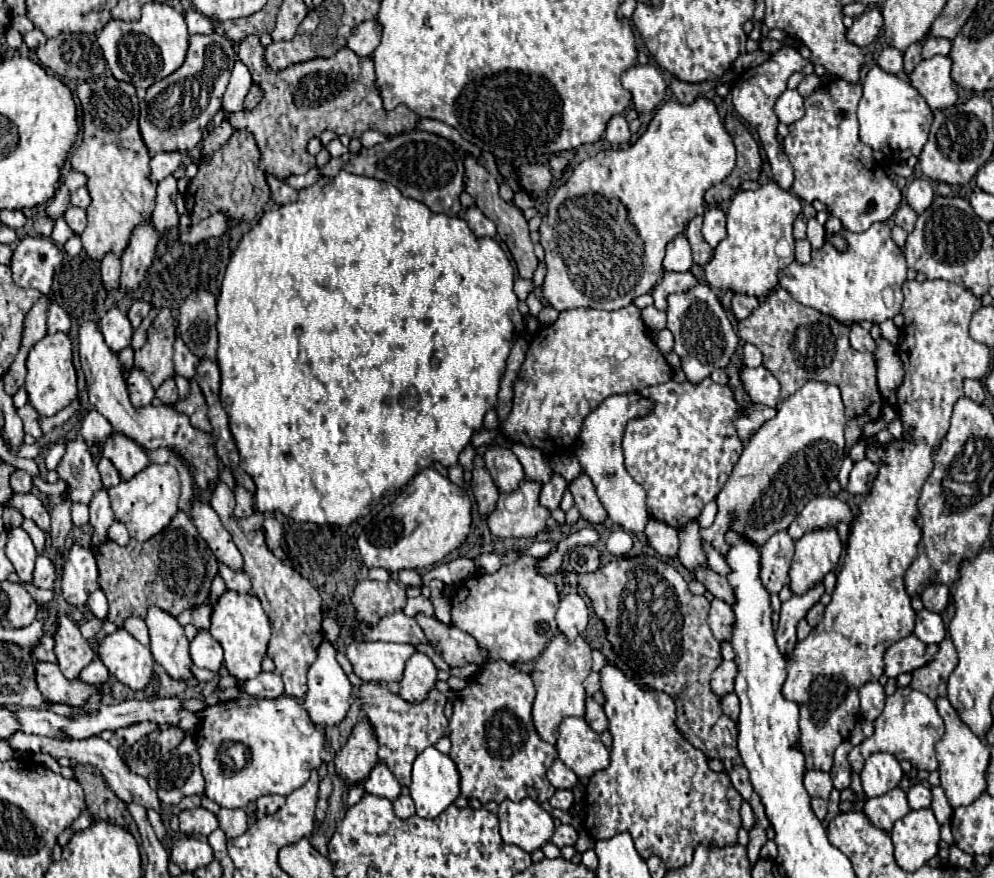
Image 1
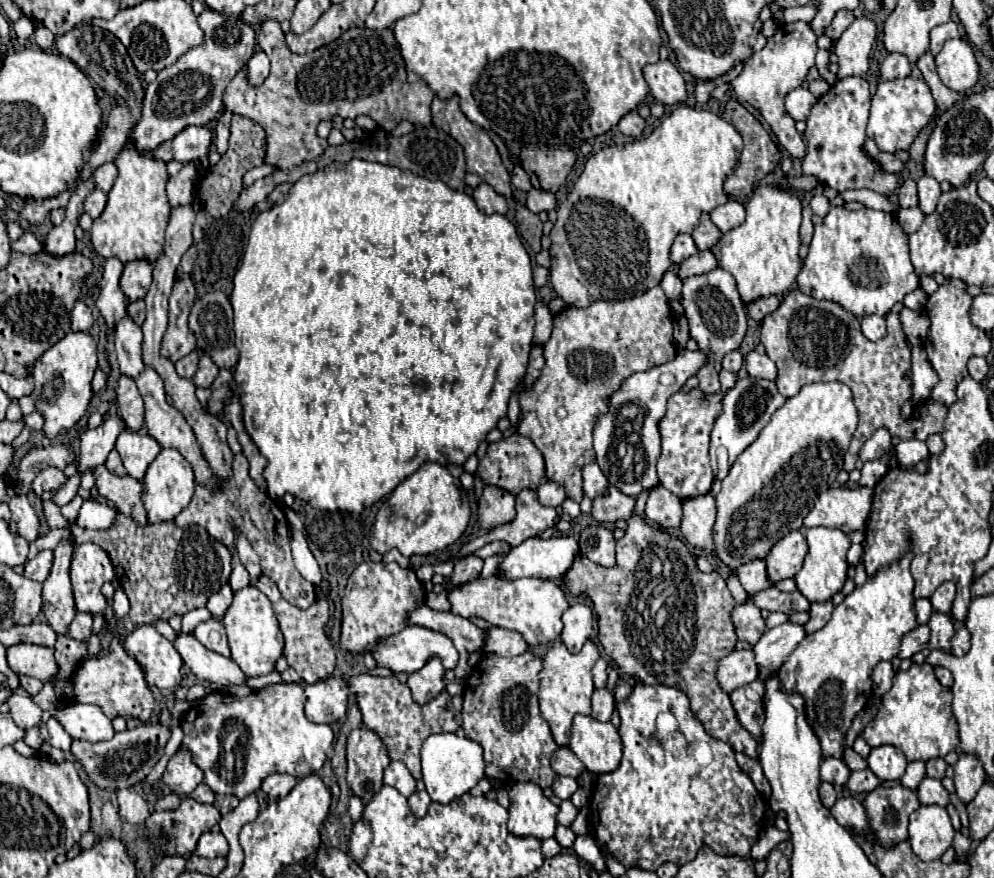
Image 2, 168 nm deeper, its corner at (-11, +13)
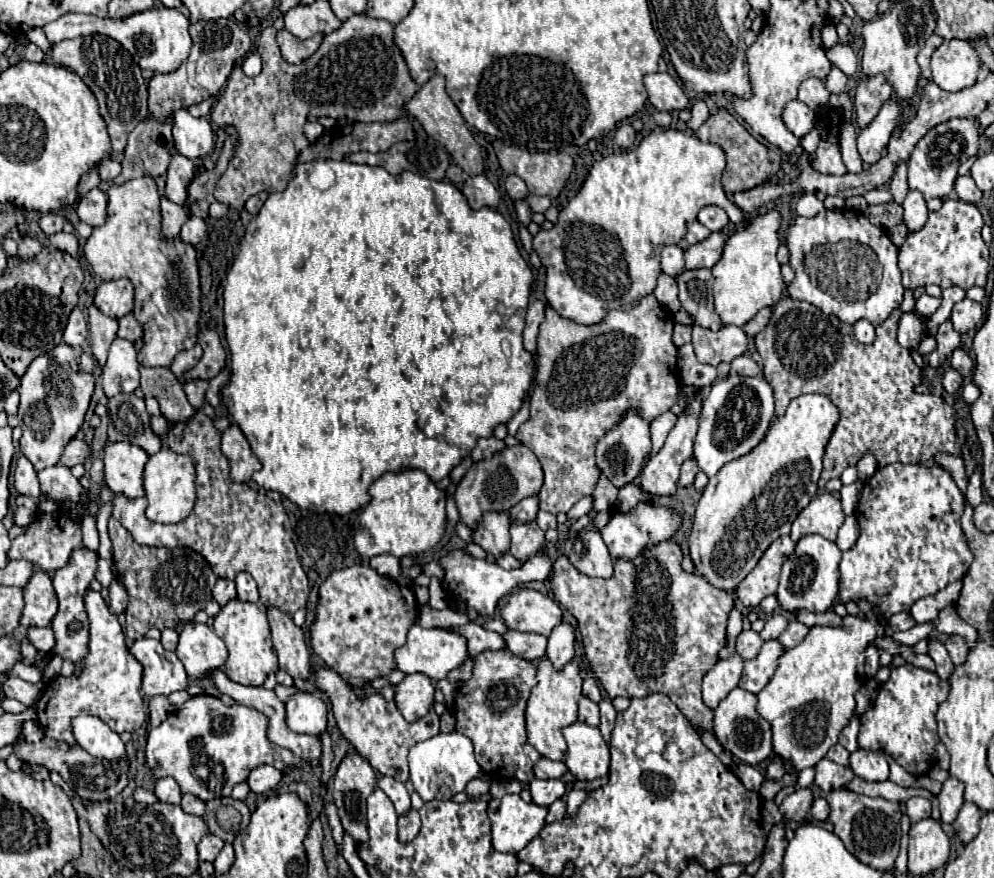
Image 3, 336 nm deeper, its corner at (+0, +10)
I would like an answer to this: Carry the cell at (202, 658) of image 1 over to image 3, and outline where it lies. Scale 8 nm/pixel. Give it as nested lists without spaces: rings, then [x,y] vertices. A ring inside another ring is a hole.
[[[195,621],[183,625],[175,655],[185,665],[187,675],[195,679],[209,677],[209,671],[221,669],[227,661],[225,643],[213,633],[211,627]]]

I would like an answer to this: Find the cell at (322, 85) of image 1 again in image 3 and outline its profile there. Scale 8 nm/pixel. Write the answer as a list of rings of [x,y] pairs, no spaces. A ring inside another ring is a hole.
[[[355,15],[343,21],[343,27],[337,33],[331,33],[323,39],[321,47],[315,51],[313,57],[299,65],[289,65],[279,51],[275,41],[273,27],[263,29],[257,53],[263,61],[263,69],[257,77],[247,77],[240,65],[235,65],[229,75],[227,87],[223,95],[217,97],[217,103],[211,109],[211,121],[221,127],[235,127],[237,131],[237,145],[235,153],[229,161],[227,171],[217,181],[215,199],[225,203],[229,209],[243,209],[245,201],[261,191],[273,193],[283,191],[293,177],[293,169],[297,165],[297,155],[301,149],[309,145],[307,137],[303,135],[303,125],[307,115],[323,115],[323,117],[347,117],[351,121],[395,121],[407,115],[401,107],[417,93],[419,85],[411,79],[407,63],[393,41],[393,25],[383,19],[371,19],[365,15]]]

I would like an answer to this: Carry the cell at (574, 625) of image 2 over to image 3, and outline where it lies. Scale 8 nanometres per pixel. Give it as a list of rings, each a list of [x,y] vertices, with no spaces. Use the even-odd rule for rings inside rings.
[[[561,623],[553,629],[549,635],[547,645],[547,659],[553,663],[557,671],[561,671],[571,659],[573,659],[573,645],[575,645],[575,633],[569,623]]]

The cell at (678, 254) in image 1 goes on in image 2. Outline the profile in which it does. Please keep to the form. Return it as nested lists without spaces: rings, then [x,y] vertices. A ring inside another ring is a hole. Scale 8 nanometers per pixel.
[[[678,234],[674,244],[672,244],[672,252],[670,252],[672,262],[680,264],[684,258],[690,258],[694,254],[698,254],[698,248],[696,248],[692,234]]]

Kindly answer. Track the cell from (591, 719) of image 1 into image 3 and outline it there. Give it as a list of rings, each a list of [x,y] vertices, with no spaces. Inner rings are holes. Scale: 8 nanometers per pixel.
[[[587,697],[579,699],[579,721],[587,725],[599,725],[599,707]]]

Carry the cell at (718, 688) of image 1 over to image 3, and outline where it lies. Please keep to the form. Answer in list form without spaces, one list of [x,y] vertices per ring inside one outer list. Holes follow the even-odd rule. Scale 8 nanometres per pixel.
[[[731,653],[729,659],[717,661],[717,665],[703,679],[703,703],[709,709],[715,709],[721,699],[725,699],[741,679],[743,661],[737,653]]]

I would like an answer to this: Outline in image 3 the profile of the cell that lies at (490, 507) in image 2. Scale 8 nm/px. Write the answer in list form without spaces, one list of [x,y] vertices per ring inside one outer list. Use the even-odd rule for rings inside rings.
[[[485,513],[479,527],[473,531],[473,539],[489,555],[503,557],[509,551],[509,515],[507,513]]]

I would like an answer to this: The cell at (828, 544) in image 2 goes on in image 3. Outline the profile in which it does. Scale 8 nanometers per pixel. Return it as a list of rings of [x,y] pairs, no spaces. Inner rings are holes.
[[[817,535],[803,537],[797,543],[793,555],[783,563],[783,569],[781,569],[779,589],[775,593],[781,609],[789,613],[795,613],[799,609],[805,609],[811,613],[829,611],[837,599],[839,561],[841,561],[841,551],[833,541],[825,541],[823,537],[817,537]]]

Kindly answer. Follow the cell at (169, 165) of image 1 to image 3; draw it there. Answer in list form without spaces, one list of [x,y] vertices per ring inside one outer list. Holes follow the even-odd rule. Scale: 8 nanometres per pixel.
[[[175,109],[175,125],[173,125],[173,139],[175,147],[181,155],[189,159],[205,157],[213,151],[213,127],[207,117],[193,117],[185,109]]]

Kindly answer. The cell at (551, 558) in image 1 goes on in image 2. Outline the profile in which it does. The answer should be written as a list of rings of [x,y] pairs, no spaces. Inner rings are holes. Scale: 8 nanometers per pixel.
[[[552,536],[548,540],[528,538],[504,556],[498,570],[512,580],[526,576],[556,580],[572,566],[576,552],[578,542],[572,536]]]

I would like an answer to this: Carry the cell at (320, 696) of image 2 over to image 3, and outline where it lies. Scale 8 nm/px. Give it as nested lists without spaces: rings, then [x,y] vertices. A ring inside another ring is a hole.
[[[303,691],[285,703],[285,721],[293,733],[319,735],[327,727],[327,707],[321,697]]]

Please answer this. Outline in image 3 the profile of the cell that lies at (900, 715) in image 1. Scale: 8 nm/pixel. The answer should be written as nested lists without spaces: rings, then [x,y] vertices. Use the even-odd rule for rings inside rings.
[[[909,663],[895,667],[891,671],[889,681],[881,685],[875,703],[861,715],[861,729],[857,737],[859,747],[881,749],[911,775],[917,777],[923,773],[927,775],[935,765],[935,745],[939,741],[935,713],[939,703],[943,703],[947,695],[949,695],[949,683],[941,681],[935,673],[919,669]]]

